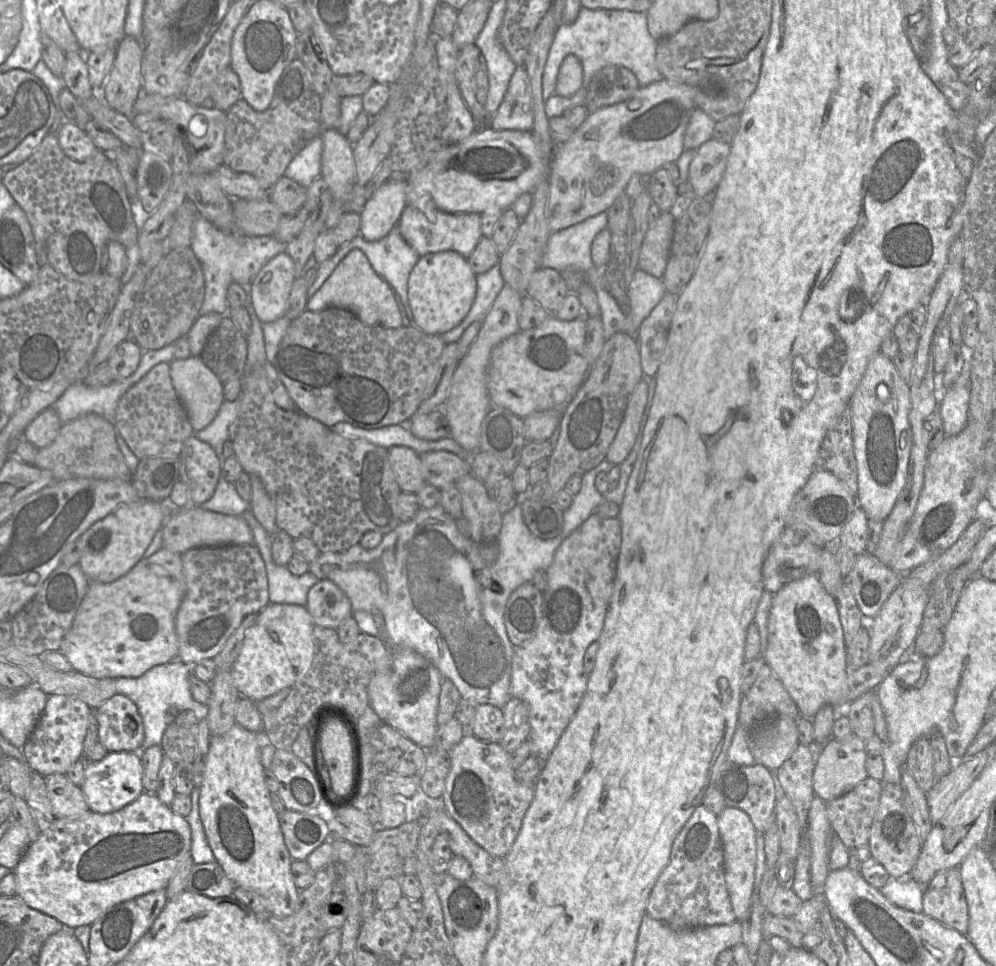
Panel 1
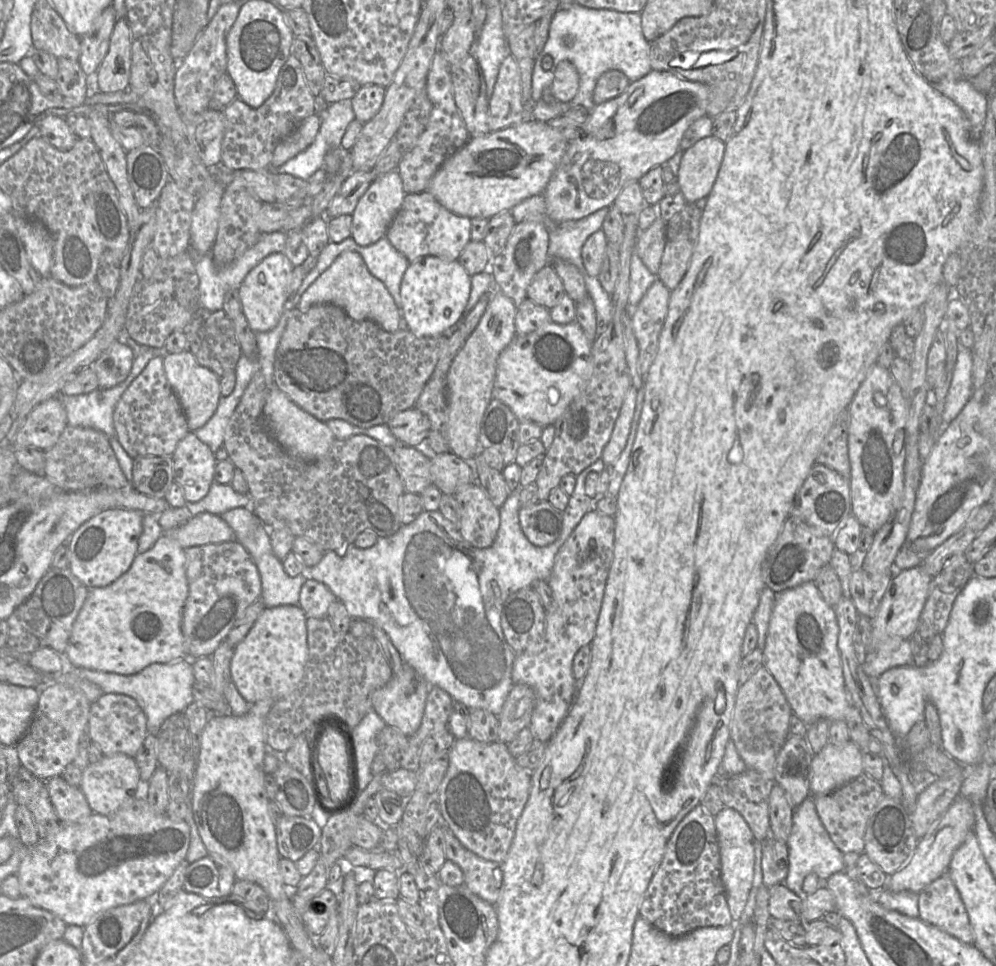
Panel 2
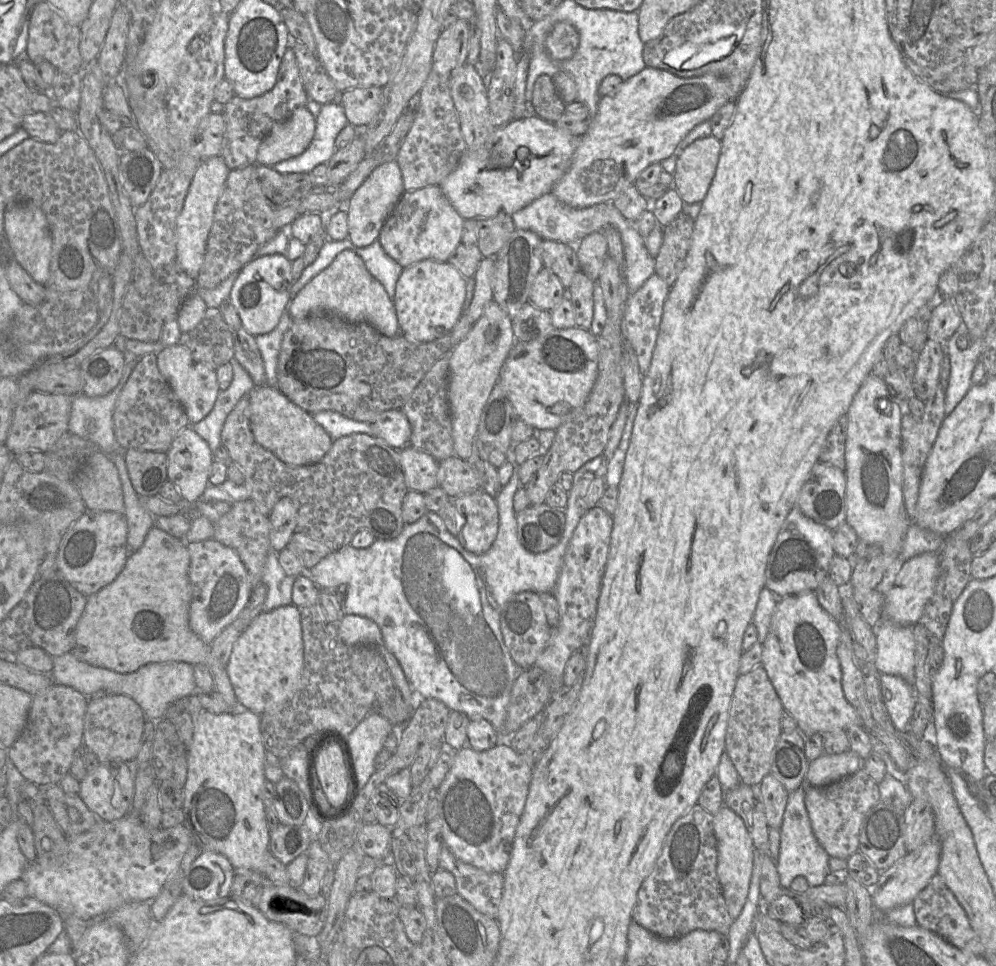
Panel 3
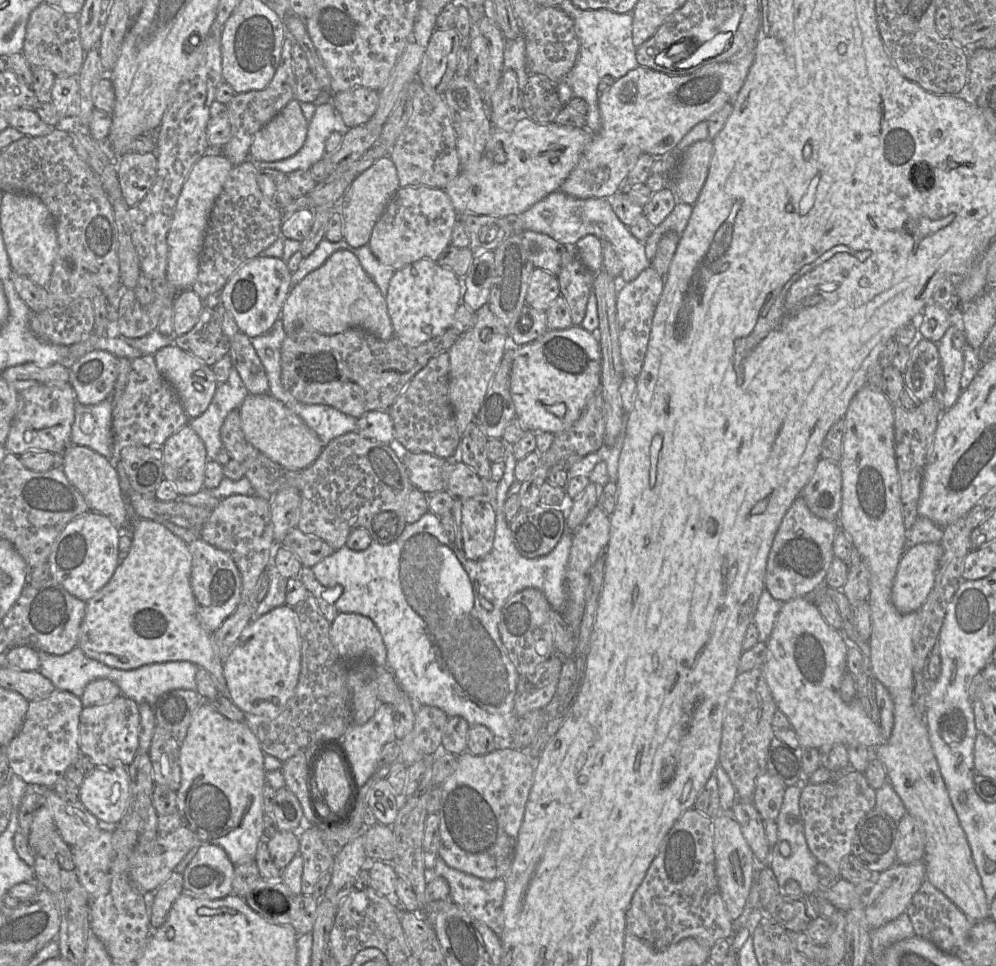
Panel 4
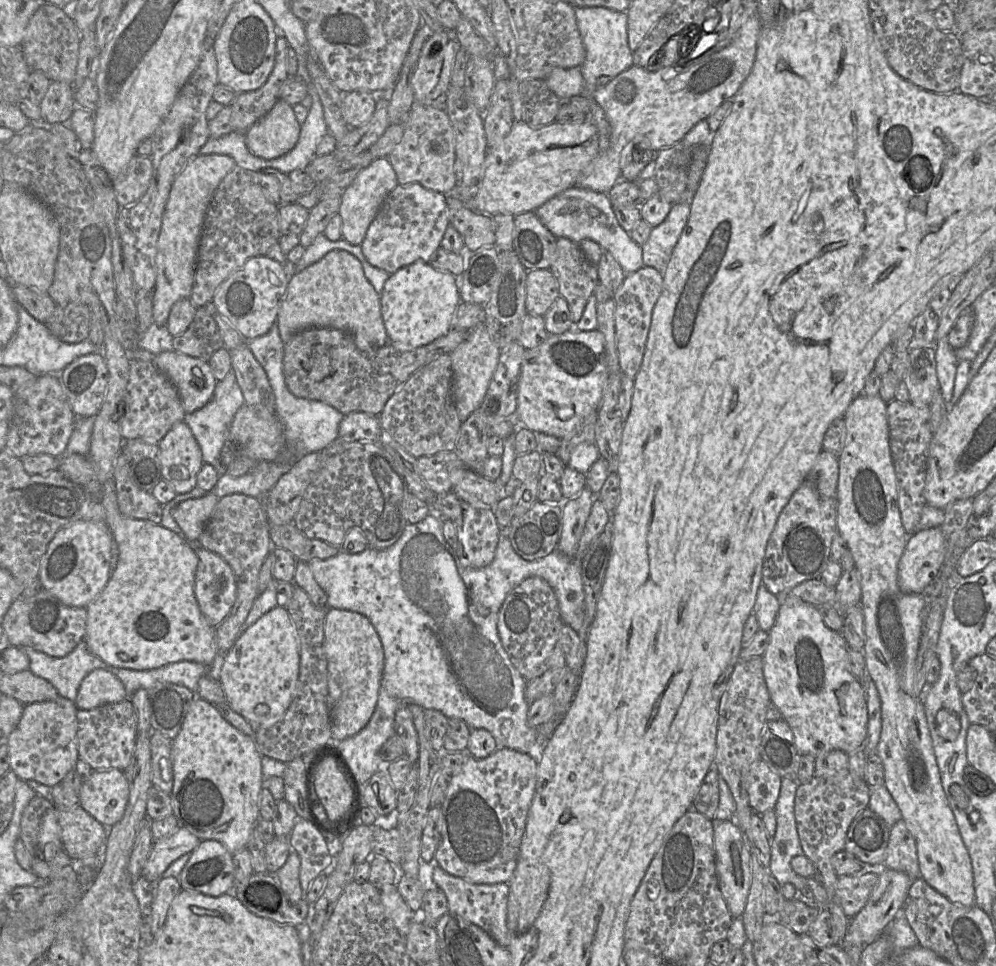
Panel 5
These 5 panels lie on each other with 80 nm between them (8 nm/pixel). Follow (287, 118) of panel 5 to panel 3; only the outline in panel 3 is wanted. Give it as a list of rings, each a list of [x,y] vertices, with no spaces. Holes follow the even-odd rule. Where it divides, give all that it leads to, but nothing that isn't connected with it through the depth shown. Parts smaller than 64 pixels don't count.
[[[305,107],[296,108],[291,116],[275,124],[260,144],[256,164],[273,166],[301,155],[313,140],[316,119]]]

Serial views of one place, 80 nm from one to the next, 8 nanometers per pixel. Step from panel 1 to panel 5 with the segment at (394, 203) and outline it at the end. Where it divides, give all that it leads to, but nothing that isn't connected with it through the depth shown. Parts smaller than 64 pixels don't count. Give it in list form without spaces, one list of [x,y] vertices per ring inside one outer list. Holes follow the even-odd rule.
[[[387,157],[374,159],[363,169],[343,191],[338,211],[342,218],[342,239],[353,245],[360,245],[386,196],[398,185],[396,173]]]

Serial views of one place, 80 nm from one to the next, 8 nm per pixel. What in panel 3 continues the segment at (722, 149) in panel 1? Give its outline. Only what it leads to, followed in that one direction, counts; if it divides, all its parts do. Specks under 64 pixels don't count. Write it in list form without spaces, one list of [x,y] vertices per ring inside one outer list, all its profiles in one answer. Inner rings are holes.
[[[712,135],[696,139],[678,151],[673,186],[683,203],[701,203],[704,200],[716,171],[720,151],[721,141]]]

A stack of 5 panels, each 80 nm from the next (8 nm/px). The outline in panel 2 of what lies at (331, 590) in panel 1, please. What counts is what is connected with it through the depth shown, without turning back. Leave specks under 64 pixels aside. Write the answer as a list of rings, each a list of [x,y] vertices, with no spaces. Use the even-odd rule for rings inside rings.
[[[308,579],[302,586],[299,607],[307,618],[326,618],[328,609],[336,597],[323,583]]]

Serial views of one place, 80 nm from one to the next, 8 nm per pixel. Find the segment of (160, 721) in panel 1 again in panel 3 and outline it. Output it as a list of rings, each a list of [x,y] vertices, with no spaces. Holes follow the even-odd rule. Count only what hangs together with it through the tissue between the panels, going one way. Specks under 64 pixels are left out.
[[[72,652],[53,657],[50,673],[53,683],[74,688],[87,698],[96,694],[120,694],[132,698],[143,710],[146,718],[159,721],[174,701],[196,694],[194,667],[186,662],[149,663],[128,674],[90,665],[79,660]]]

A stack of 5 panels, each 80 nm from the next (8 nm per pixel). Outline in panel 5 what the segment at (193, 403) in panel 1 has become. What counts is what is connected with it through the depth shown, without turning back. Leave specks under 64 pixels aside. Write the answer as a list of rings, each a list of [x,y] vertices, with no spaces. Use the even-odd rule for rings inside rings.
[[[171,350],[157,354],[154,365],[177,388],[186,414],[201,409],[213,397],[218,381],[206,361]]]

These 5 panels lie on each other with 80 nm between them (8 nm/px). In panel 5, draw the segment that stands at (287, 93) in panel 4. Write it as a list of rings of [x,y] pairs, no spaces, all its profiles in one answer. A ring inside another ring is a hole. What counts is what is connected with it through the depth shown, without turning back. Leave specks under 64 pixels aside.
[[[279,34],[276,40],[275,65],[265,84],[253,91],[237,93],[230,104],[234,131],[246,134],[280,100],[280,89],[289,77],[287,53],[287,39]]]

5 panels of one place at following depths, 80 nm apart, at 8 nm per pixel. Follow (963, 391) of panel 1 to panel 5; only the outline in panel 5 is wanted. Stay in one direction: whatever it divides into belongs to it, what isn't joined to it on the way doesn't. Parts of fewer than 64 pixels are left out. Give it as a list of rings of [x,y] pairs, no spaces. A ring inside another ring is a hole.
[[[947,336],[935,340],[935,359],[939,388],[944,402],[950,406],[959,361]]]

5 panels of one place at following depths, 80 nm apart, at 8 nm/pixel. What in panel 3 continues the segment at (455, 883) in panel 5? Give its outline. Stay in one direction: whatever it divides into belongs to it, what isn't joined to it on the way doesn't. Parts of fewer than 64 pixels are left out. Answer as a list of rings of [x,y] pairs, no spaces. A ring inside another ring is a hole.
[[[446,845],[440,858],[440,869],[453,874],[457,893],[480,913],[498,919],[504,888],[504,874],[489,873],[457,859]]]

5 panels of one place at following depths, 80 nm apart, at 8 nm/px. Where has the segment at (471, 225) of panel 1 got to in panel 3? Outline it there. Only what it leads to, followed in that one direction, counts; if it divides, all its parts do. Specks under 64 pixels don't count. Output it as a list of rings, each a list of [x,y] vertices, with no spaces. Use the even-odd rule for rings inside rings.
[[[440,186],[404,191],[383,224],[378,241],[385,253],[403,268],[422,260],[447,262],[461,244],[464,221]]]

